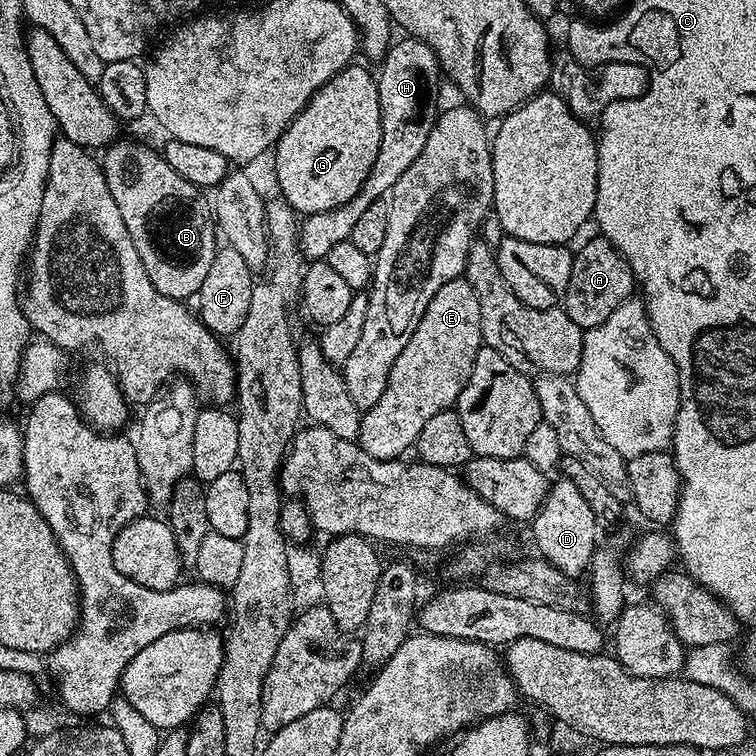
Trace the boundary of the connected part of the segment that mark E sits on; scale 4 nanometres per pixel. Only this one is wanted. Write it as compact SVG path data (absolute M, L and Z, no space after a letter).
M463 278L446 282L446 286L430 298L430 306L426 306L426 314L422 314L410 342L406 342L406 350L394 358L382 398L366 410L372 420L363 421L362 436L368 439L363 447L370 458L394 460L403 457L404 451L415 445L423 426L442 409L440 383L444 380L444 372L452 379L451 395L462 394L462 386L466 386L474 358L482 346L481 322L478 298L474 298L474 290L470 290L468 281Z

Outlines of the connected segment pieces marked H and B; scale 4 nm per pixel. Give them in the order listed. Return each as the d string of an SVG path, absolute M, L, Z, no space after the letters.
M405 35L404 40L397 39L384 59L379 61L380 72L375 73L376 89L380 95L380 141L378 142L378 158L374 158L374 166L362 182L358 194L350 198L342 206L325 212L313 212L300 220L300 254L305 261L322 260L332 253L338 242L352 239L352 231L362 213L373 202L385 199L391 193L394 182L406 174L406 169L422 154L422 146L426 146L426 138L430 138L432 123L436 121L438 107L436 99L440 96L439 80L442 80L440 63L426 46L426 42Z
M120 138L109 144L102 152L102 167L106 186L110 186L110 198L114 198L118 214L122 214L122 222L126 230L130 230L130 238L134 238L134 250L138 250L138 258L142 266L146 266L146 274L158 294L166 294L166 298L181 302L187 301L187 296L195 297L218 249L214 208L209 201L208 204L204 201L205 193L186 182L182 174L177 174L157 149L155 152L136 140Z

